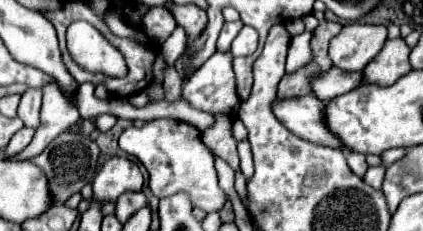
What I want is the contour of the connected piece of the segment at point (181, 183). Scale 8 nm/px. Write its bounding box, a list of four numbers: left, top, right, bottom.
[119,119,229,213]

